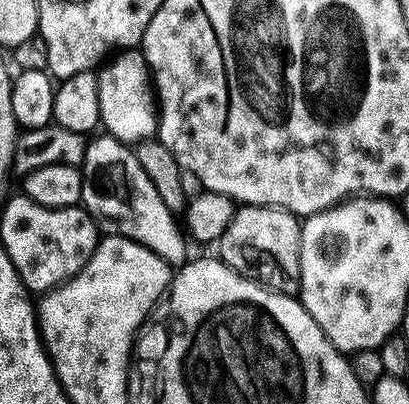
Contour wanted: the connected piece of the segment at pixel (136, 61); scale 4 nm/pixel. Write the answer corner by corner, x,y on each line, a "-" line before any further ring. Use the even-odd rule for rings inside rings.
122,50
116,57
98,72
101,122
110,136
125,144
135,145
138,141
150,140
156,134
158,114
155,89
142,50

